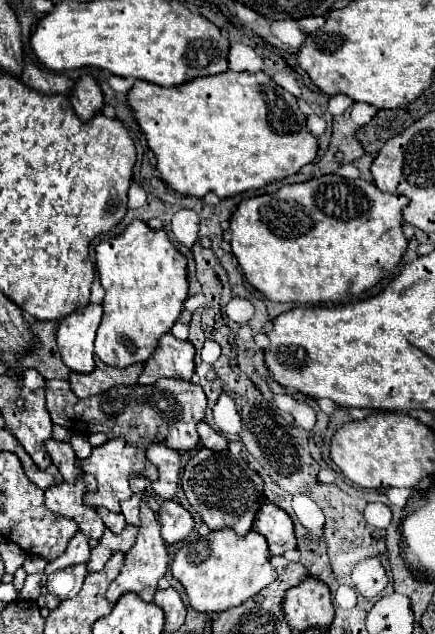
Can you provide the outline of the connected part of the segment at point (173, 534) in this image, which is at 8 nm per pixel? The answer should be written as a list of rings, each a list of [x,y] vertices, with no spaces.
[[[174,502],[174,514],[156,514],[156,518],[162,528],[162,538],[166,544],[178,544],[186,540],[186,536],[194,528],[194,518],[178,502]]]

